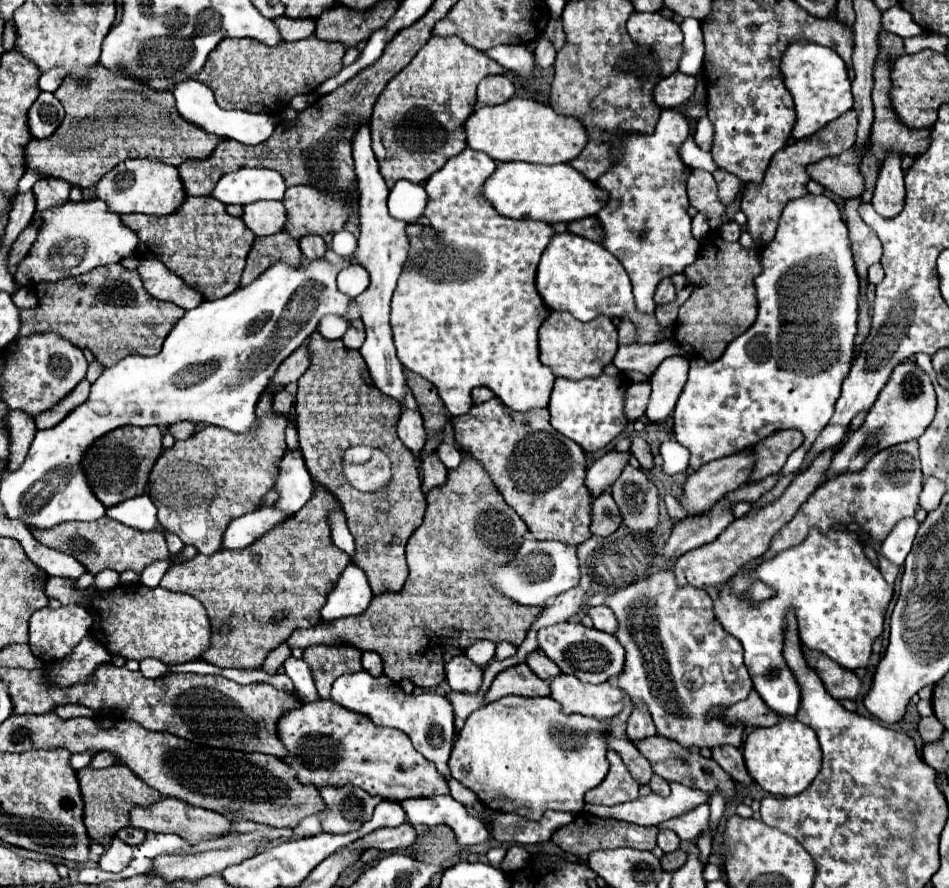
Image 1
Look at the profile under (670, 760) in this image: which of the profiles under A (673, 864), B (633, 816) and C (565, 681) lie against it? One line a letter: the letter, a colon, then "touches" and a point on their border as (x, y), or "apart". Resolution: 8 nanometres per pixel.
A: apart
B: touches (691, 787)
C: apart

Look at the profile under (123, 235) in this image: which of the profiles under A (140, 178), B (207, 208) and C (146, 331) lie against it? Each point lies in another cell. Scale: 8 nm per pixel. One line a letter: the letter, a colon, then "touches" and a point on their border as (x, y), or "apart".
A: touches (107, 206)
B: touches (134, 232)
C: touches (77, 274)

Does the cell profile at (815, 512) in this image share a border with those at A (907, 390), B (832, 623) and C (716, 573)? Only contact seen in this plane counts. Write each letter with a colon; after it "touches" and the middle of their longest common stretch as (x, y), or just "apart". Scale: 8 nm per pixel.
A: touches (870, 460)
B: touches (804, 537)
C: touches (793, 516)

